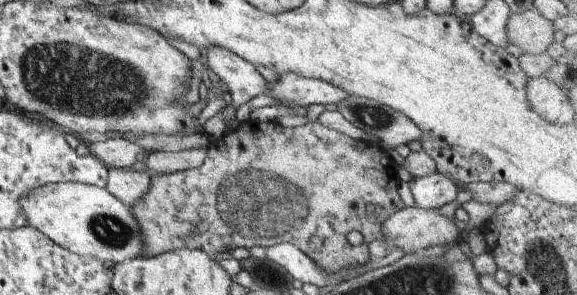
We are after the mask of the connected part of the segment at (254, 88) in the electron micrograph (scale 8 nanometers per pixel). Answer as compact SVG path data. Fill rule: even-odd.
M211 46L205 54L208 58L208 68L227 84L232 98L231 105L236 109L251 98L267 92L267 81L257 72L254 64L237 56L235 52Z

